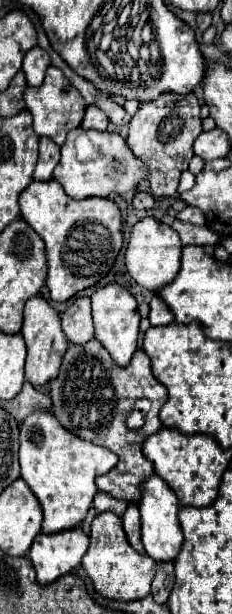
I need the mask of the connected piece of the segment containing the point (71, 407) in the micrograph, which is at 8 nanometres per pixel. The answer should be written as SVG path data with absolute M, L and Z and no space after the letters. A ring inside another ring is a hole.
M92 338L86 344L72 344L64 354L58 376L52 378L48 386L52 398L52 414L58 418L58 422L64 424L64 428L72 434L90 440L98 446L106 446L118 456L116 468L96 478L98 490L114 498L126 500L130 504L136 504L136 498L140 498L140 490L136 490L136 486L144 478L148 478L148 474L154 472L152 464L144 458L140 446L148 434L154 434L162 428L158 412L168 398L166 388L154 378L150 370L150 358L146 356L146 352L138 348L134 352L132 362L122 368L116 366L116 362L112 362L110 354L104 350L104 346L100 346L96 338ZM140 398L148 398L152 408L144 426L132 430L126 426L126 420L134 410L136 400Z

